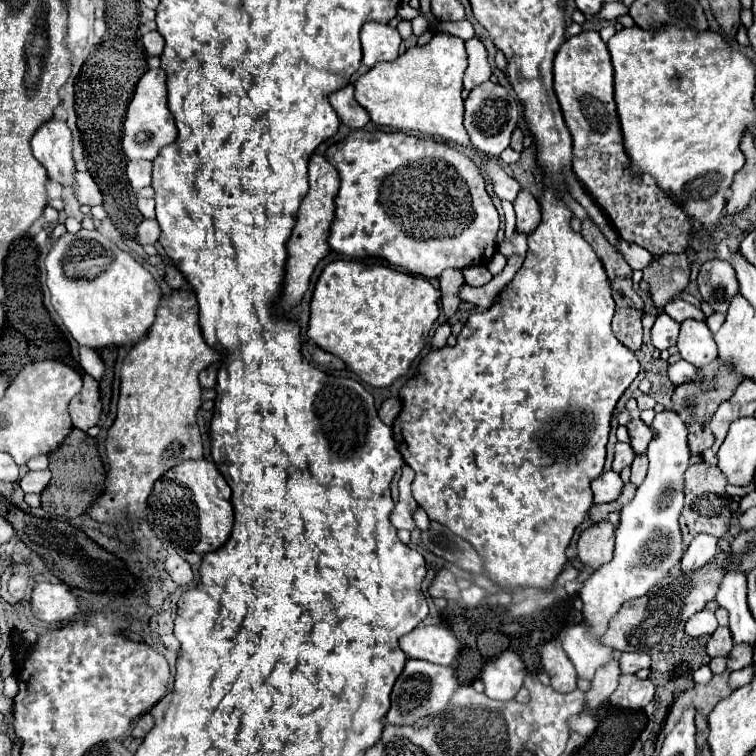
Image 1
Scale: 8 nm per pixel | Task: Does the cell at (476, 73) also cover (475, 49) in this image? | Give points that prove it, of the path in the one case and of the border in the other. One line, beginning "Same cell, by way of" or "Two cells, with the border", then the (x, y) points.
Same cell, by way of (480, 62)

